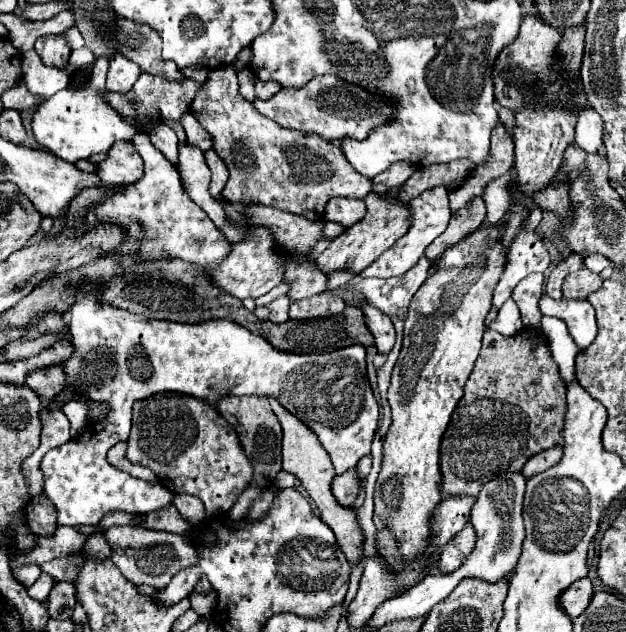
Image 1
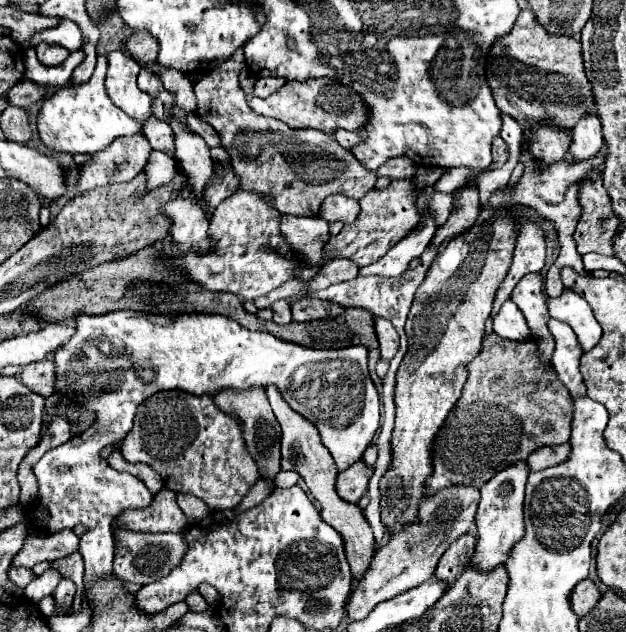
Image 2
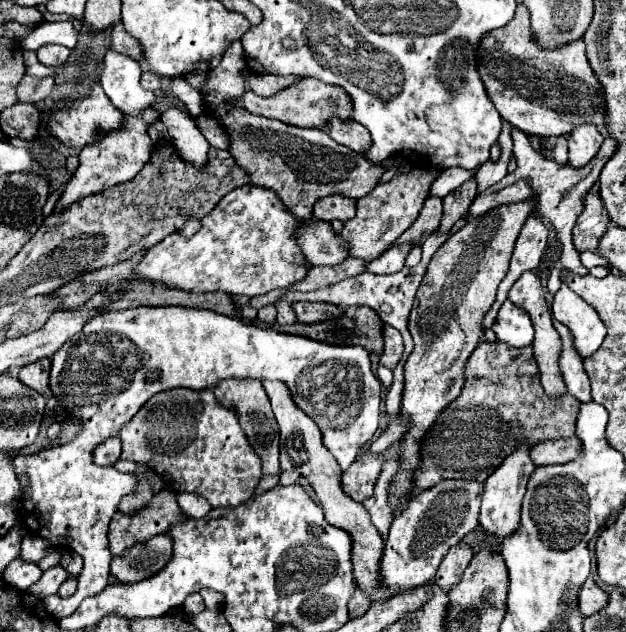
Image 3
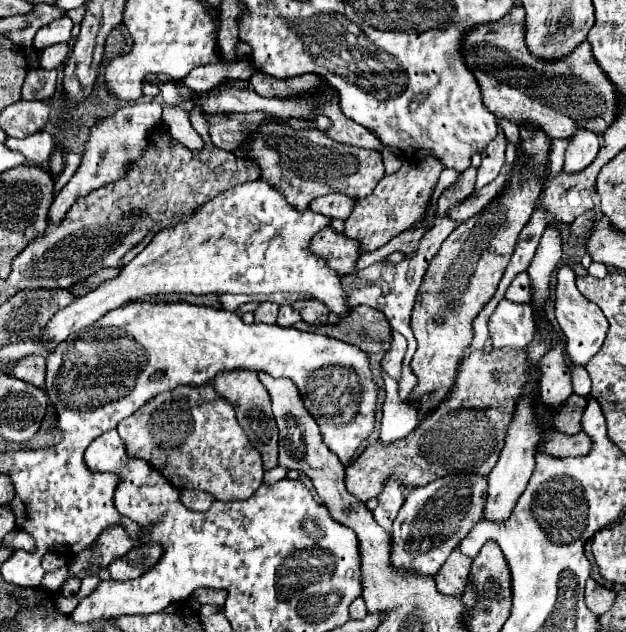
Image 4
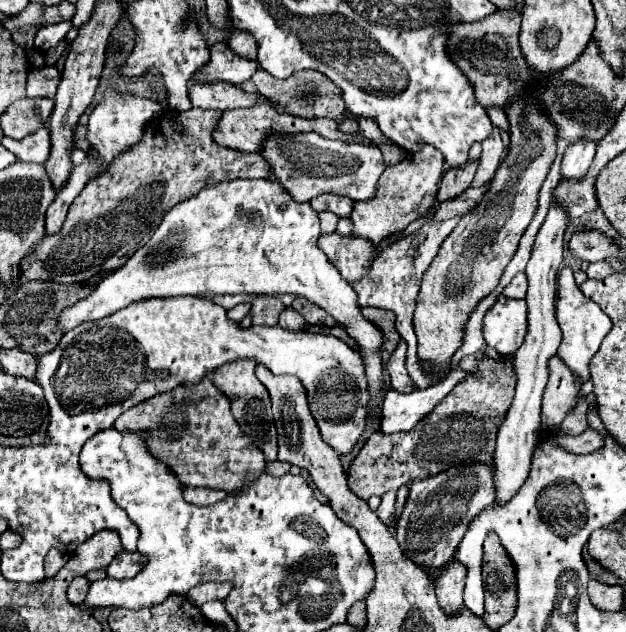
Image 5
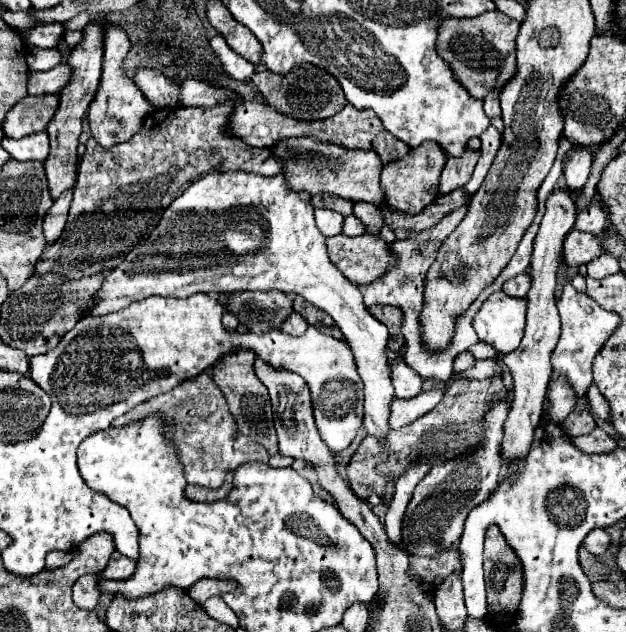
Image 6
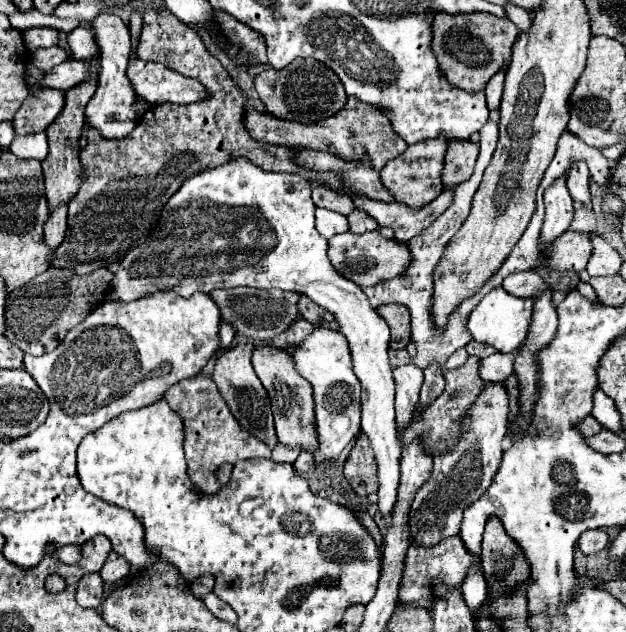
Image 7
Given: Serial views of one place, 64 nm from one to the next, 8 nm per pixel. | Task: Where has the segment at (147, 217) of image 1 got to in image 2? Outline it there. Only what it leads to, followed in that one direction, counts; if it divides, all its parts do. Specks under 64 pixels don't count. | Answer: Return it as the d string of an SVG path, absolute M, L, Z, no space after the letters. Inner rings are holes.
M152 152L148 164L146 164L146 176L148 176L148 188L156 188L162 184L168 184L172 176L176 174L176 162L172 156L164 152ZM178 198L178 200L170 200L164 206L164 212L174 222L170 236L172 240L180 242L180 248L190 248L190 246L196 246L200 250L208 248L208 240L206 240L208 216L200 212L198 206L194 206L190 200Z

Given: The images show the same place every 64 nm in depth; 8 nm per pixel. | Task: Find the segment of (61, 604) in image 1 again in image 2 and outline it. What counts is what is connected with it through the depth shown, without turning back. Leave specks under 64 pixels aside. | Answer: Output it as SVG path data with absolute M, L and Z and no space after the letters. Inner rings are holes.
M66 578L54 590L54 598L58 604L70 604L74 594L76 594L76 584L72 580L66 580Z

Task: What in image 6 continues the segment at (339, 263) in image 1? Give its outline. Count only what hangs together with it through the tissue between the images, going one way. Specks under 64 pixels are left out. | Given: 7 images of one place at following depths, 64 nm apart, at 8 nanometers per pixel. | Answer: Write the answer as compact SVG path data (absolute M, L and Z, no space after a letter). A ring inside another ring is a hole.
M424 142L418 148L410 148L410 152L404 158L386 164L382 168L382 188L386 192L386 204L398 210L406 210L410 214L418 214L424 206L432 204L438 198L438 180L444 164L444 148L432 142ZM356 204L354 206L354 214L368 226L368 232L370 234L378 234L378 230L384 226L382 222L382 216L378 214L376 206L374 204Z

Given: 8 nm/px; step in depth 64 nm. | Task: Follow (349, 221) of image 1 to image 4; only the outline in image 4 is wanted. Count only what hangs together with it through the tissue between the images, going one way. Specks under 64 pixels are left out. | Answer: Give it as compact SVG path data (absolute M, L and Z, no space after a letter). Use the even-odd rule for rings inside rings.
M324 194L324 196L318 196L316 200L312 200L310 208L312 208L312 212L318 212L322 216L346 220L352 214L354 200L344 194Z

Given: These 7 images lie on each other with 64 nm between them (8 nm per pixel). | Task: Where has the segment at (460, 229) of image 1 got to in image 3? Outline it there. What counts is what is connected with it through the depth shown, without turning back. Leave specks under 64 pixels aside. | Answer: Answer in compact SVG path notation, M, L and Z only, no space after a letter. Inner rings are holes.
M470 178L466 180L460 188L456 188L454 192L450 192L448 196L444 196L444 216L440 222L440 230L448 232L452 228L458 228L464 222L464 214L470 206L470 202L476 196L476 180Z

